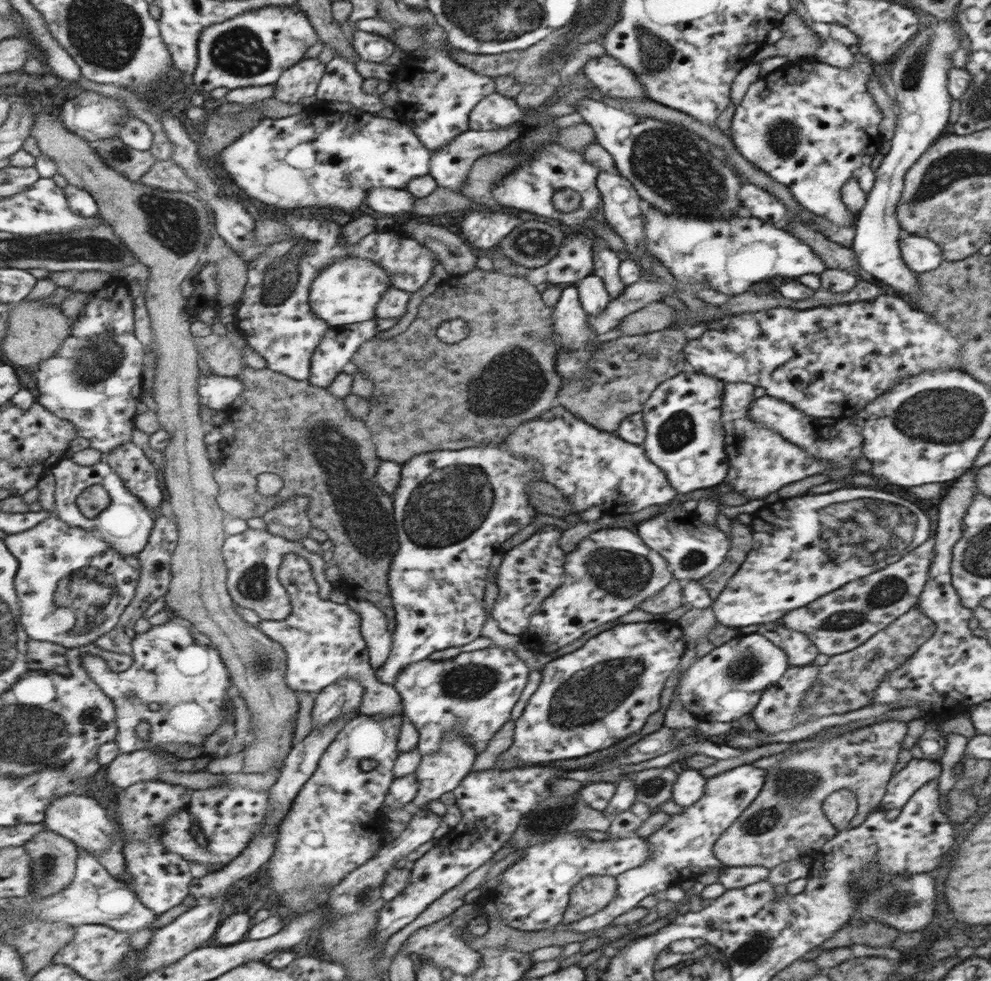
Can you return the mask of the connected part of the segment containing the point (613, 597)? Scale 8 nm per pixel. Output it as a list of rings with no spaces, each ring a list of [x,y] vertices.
[[[606,528],[604,530],[598,530],[597,532],[590,534],[587,538],[580,540],[577,546],[579,546],[579,548],[575,552],[567,554],[567,574],[564,577],[563,585],[561,585],[547,601],[542,602],[542,605],[535,611],[534,616],[531,617],[531,625],[528,626],[528,630],[524,634],[520,634],[521,643],[535,654],[552,655],[554,652],[558,654],[560,648],[564,648],[566,644],[572,644],[572,642],[578,640],[584,632],[588,632],[588,630],[592,630],[592,628],[598,628],[598,626],[604,624],[604,622],[610,622],[610,620],[614,620],[614,618],[620,618],[620,616],[624,616],[624,614],[628,614],[628,612],[640,608],[640,604],[643,604],[643,602],[650,597],[656,596],[656,593],[666,587],[666,585],[672,581],[672,577],[674,576],[674,572],[670,569],[670,563],[667,559],[660,555],[658,551],[651,550],[651,548],[648,547],[637,534],[634,534],[634,532],[631,532],[628,529]]]

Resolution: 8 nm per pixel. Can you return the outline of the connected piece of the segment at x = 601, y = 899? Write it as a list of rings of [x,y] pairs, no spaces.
[[[610,875],[586,876],[571,890],[570,904],[562,924],[572,924],[604,909],[616,896],[619,884]]]

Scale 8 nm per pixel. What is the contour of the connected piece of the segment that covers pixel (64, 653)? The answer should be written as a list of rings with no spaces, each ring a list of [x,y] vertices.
[[[31,639],[28,660],[32,670],[54,670],[69,676],[71,674],[68,650],[65,646]]]

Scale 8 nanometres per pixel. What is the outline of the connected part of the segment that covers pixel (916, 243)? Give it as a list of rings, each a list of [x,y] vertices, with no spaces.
[[[907,234],[900,238],[899,247],[904,263],[917,273],[938,268],[945,261],[942,247],[935,240]]]

